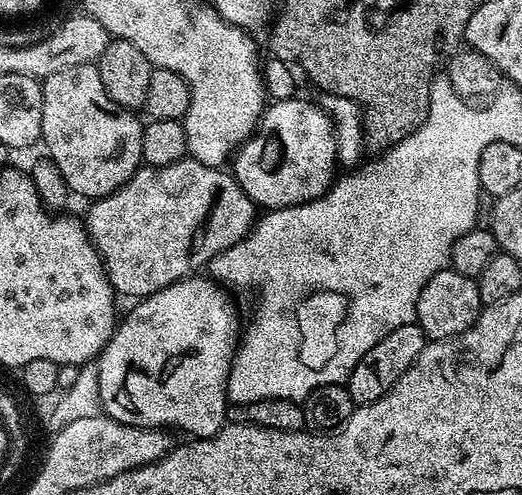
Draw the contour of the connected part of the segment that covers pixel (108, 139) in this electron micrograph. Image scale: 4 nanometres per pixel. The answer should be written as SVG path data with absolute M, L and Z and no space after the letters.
M82 63L81 65L73 65L69 69L61 69L61 73L53 73L48 79L42 80L43 100L41 101L41 140L42 146L45 148L51 160L57 165L57 169L61 173L61 177L65 177L67 187L76 196L84 195L87 201L104 199L107 195L112 195L117 189L124 187L128 181L133 178L135 172L139 170L143 163L143 150L141 149L141 141L143 140L144 124L139 123L139 119L134 110L120 109L116 107L115 102L109 97L109 93L105 89L105 85L101 83L101 73L95 63Z

